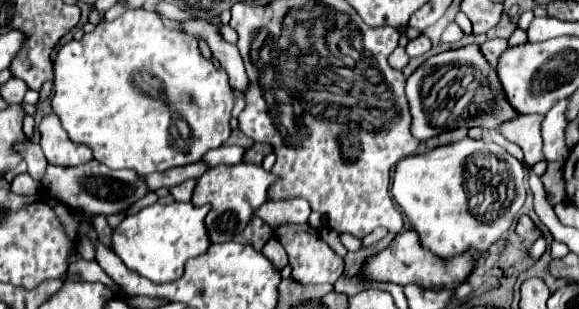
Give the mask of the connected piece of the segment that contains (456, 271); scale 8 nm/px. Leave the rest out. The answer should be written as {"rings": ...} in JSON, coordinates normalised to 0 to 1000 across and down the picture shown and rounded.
{"rings":[[[705,741],[687,754],[663,812],[639,832],[625,890],[642,909],[674,909],[684,922],[715,916],[725,922],[729,935],[784,935],[805,909],[826,838],[829,832],[808,832],[808,819],[801,819],[801,832],[781,832],[781,845],[760,845],[760,832],[746,832],[746,819],[739,819],[739,806],[725,793],[722,754],[715,741]]]}

